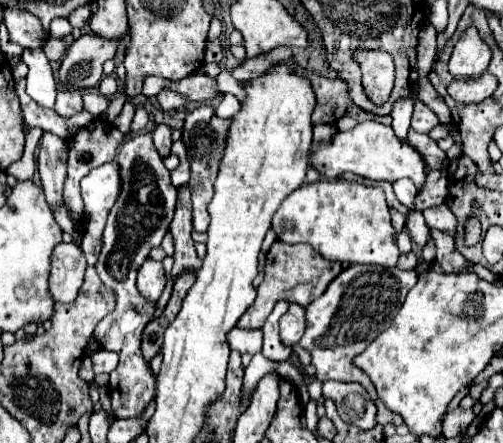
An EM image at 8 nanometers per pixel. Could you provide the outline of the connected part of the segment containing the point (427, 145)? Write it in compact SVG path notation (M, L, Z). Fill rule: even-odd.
M412 129L408 131L408 141L410 141L410 145L422 155L426 167L430 167L430 169L440 169L442 161L446 159L446 153L438 149L436 141L432 141L432 139L428 139L428 135L422 135L422 133L412 131Z

